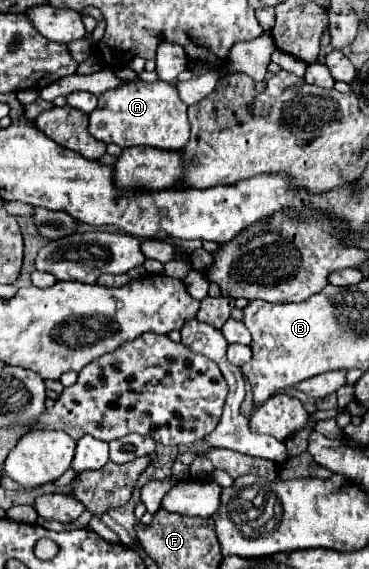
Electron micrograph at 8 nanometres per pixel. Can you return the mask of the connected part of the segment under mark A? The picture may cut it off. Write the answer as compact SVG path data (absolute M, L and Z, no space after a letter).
M131 81L123 83L107 93L99 95L97 109L89 115L89 133L105 143L117 143L119 147L151 145L159 149L183 149L190 138L187 105L181 101L177 87L171 83L155 81Z

